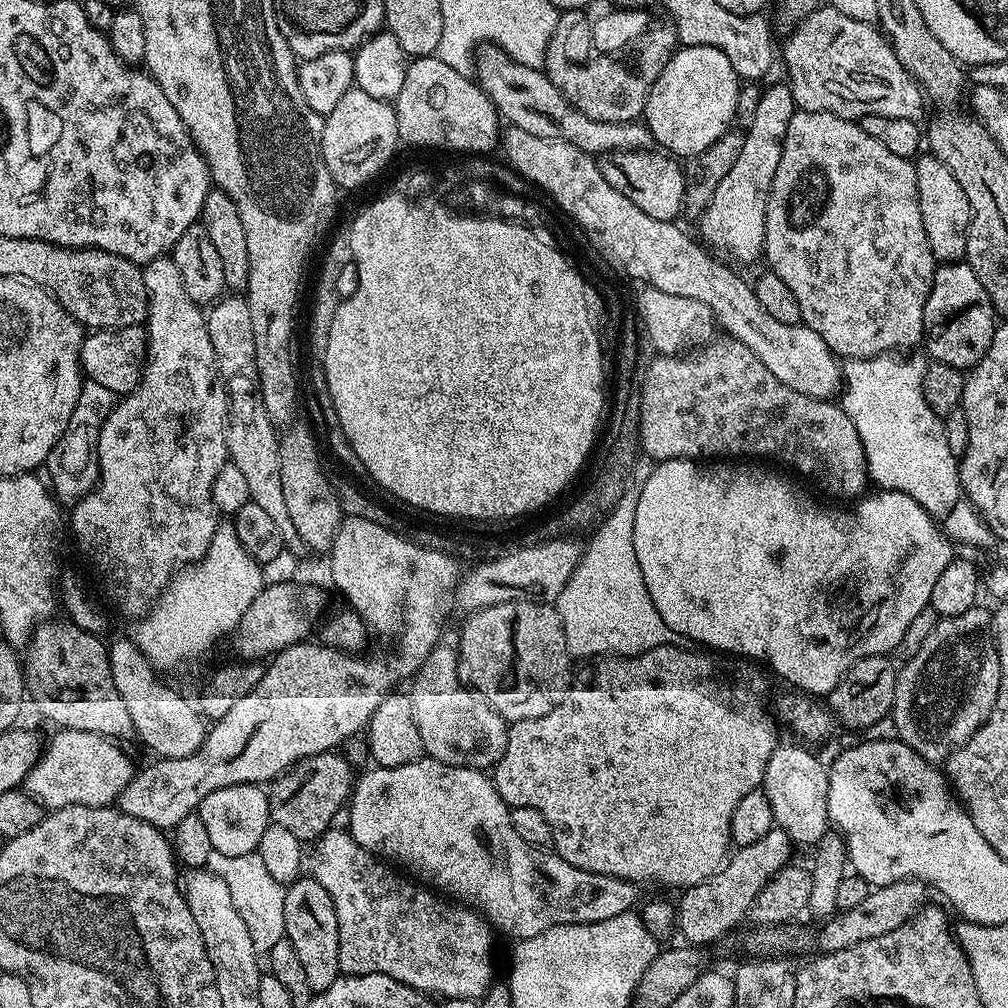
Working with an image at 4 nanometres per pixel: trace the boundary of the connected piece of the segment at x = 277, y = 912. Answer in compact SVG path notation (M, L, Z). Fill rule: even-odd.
M212 850L207 859L207 869L215 876L221 877L226 882L226 886L230 886L230 896L234 906L237 907L242 922L246 923L246 930L250 933L250 940L257 953L266 954L278 941L285 939L285 885L270 876L257 852L246 855L224 855Z

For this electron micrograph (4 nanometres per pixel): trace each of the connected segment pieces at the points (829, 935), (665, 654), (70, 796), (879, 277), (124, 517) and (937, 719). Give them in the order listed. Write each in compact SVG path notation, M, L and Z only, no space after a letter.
M899 880L885 888L872 888L863 902L858 906L845 908L839 914L823 921L820 942L824 952L837 952L843 948L854 946L859 940L878 938L882 934L890 934L890 930L898 930L906 921L911 920L921 908L925 907L925 885L919 880Z
M663 644L654 650L646 650L640 656L593 659L589 668L584 668L581 672L579 669L575 673L574 683L566 698L562 698L562 702L554 706L550 714L542 714L542 718L515 721L508 729L506 750L494 766L490 779L500 797L512 808L530 806L538 810L538 814L542 814L546 822L550 822L551 847L557 856L570 862L570 866L578 866L578 870L633 882L649 880L652 884L669 884L675 890L693 888L720 869L730 852L730 817L734 814L738 801L745 794L757 791L764 783L766 762L770 762L770 754L778 751L778 720L770 711L769 705L768 708L764 705L764 695L768 692L765 669L759 663L749 662L744 658L729 658L708 650L691 652L684 647L688 646Z
M61 728L53 731L53 733L52 741L49 744L47 741L46 747L41 751L39 760L28 771L26 791L48 810L65 808L75 804L78 806L90 806L91 808L103 808L119 801L122 790L134 775L132 760L120 749L123 747L107 736L94 734L86 730Z
M797 110L790 118L790 126L786 126L786 142L782 146L782 159L778 161L778 171L774 173L774 182L772 189L768 195L768 205L766 206L766 226L764 227L764 251L763 259L768 259L767 267L774 274L778 274L778 278L782 278L782 282L786 282L786 286L790 286L790 290L794 294L794 299L798 301L798 310L802 323L810 330L814 330L814 334L818 334L822 338L822 342L826 342L826 346L830 346L830 350L835 352L837 357L847 358L848 360L869 360L871 356L883 356L885 354L904 354L915 344L919 345L924 339L924 311L926 310L926 298L932 289L932 279L938 267L936 255L930 250L930 242L926 238L926 226L922 226L922 210L918 206L918 182L916 181L916 166L912 160L906 158L898 158L898 154L894 154L891 150L886 150L886 146L881 146L874 138L870 138L870 134L866 134L866 130L862 130L859 122L847 120L845 116L835 116L833 112L802 112Z
M171 255L159 256L149 264L143 265L144 281L148 291L148 314L146 317L146 359L144 372L140 375L138 386L123 398L117 399L112 405L112 413L100 427L96 436L96 461L100 467L100 477L91 492L87 492L81 500L75 501L72 508L72 536L80 547L80 552L96 567L98 575L104 579L108 587L108 596L116 603L116 608L124 616L141 618L152 611L153 604L159 600L164 589L172 583L174 577L185 566L195 565L208 554L208 547L214 538L216 528L222 522L212 491L214 478L229 463L228 446L226 444L226 430L228 429L228 392L224 389L224 382L220 379L220 369L214 354L214 342L210 342L208 321L201 305L194 303L190 294L186 294L186 286L182 286L182 274L178 274L178 266L173 262Z
M977 606L963 614L941 617L922 646L899 667L890 717L897 739L920 757L943 763L949 753L969 740L993 710L1001 682L1000 663L992 631L991 613Z

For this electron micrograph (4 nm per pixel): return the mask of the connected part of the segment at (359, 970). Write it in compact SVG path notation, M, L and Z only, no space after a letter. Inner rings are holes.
M333 827L315 841L316 853L312 856L310 872L318 882L322 882L326 894L330 894L330 899L334 902L334 914L338 914L338 962L341 973L361 976L377 972L433 998L479 1001L494 982L492 925L471 907L460 902L447 904L446 901L439 900L444 898L435 891L427 892L426 889L411 884L416 882L358 846L351 832L340 828Z

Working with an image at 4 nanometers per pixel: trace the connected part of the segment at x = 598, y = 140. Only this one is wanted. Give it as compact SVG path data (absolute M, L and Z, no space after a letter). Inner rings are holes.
M484 46L474 56L474 76L485 94L492 100L496 111L511 127L526 130L538 138L558 138L578 146L578 150L589 154L625 152L626 150L648 150L653 147L652 132L643 122L615 124L602 122L582 114L582 110L570 103L550 82L547 72L540 68L522 66L495 46Z

